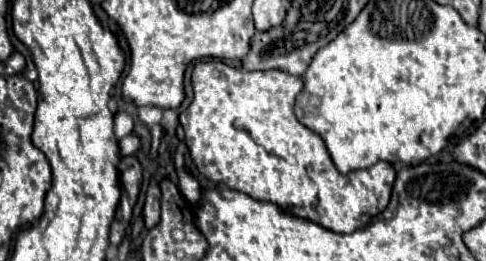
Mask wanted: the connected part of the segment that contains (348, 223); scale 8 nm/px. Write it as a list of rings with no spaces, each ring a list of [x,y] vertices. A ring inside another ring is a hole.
[[[199,61],[193,69],[193,75],[191,75],[191,85],[193,85],[193,101],[191,105],[179,115],[179,121],[181,121],[181,127],[185,129],[185,143],[189,147],[189,153],[191,153],[191,159],[193,163],[197,165],[199,173],[205,175],[207,179],[213,179],[215,183],[225,183],[227,187],[235,189],[235,191],[241,191],[257,201],[271,201],[275,203],[281,211],[285,213],[291,213],[295,217],[301,217],[301,219],[307,219],[307,221],[313,221],[329,231],[335,231],[335,233],[353,233],[355,229],[359,229],[363,225],[363,215],[369,215],[369,217],[377,217],[389,203],[389,195],[391,195],[391,187],[393,187],[393,181],[395,181],[395,167],[387,161],[377,161],[375,165],[367,167],[367,169],[357,169],[357,171],[351,171],[347,175],[341,175],[329,153],[327,153],[327,147],[325,143],[321,141],[319,135],[315,135],[313,131],[309,131],[305,125],[301,125],[293,113],[293,105],[295,105],[295,97],[297,93],[301,91],[303,83],[301,83],[301,77],[295,77],[295,75],[289,75],[285,71],[277,71],[277,69],[271,69],[271,71],[243,71],[243,69],[233,69],[221,61]]]

